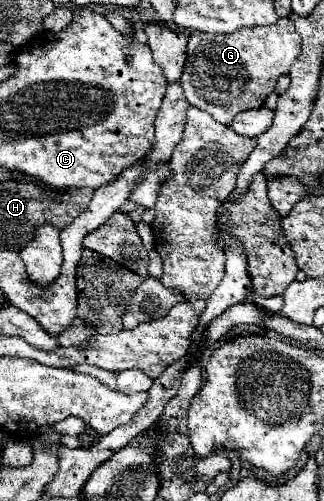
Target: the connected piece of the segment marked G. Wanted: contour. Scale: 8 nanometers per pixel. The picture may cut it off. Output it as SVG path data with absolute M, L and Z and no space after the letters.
M278 19L268 27L242 27L226 35L194 31L180 85L190 105L210 113L218 123L230 125L240 111L264 105L278 77L290 71L296 55L300 55L300 35L290 19Z

